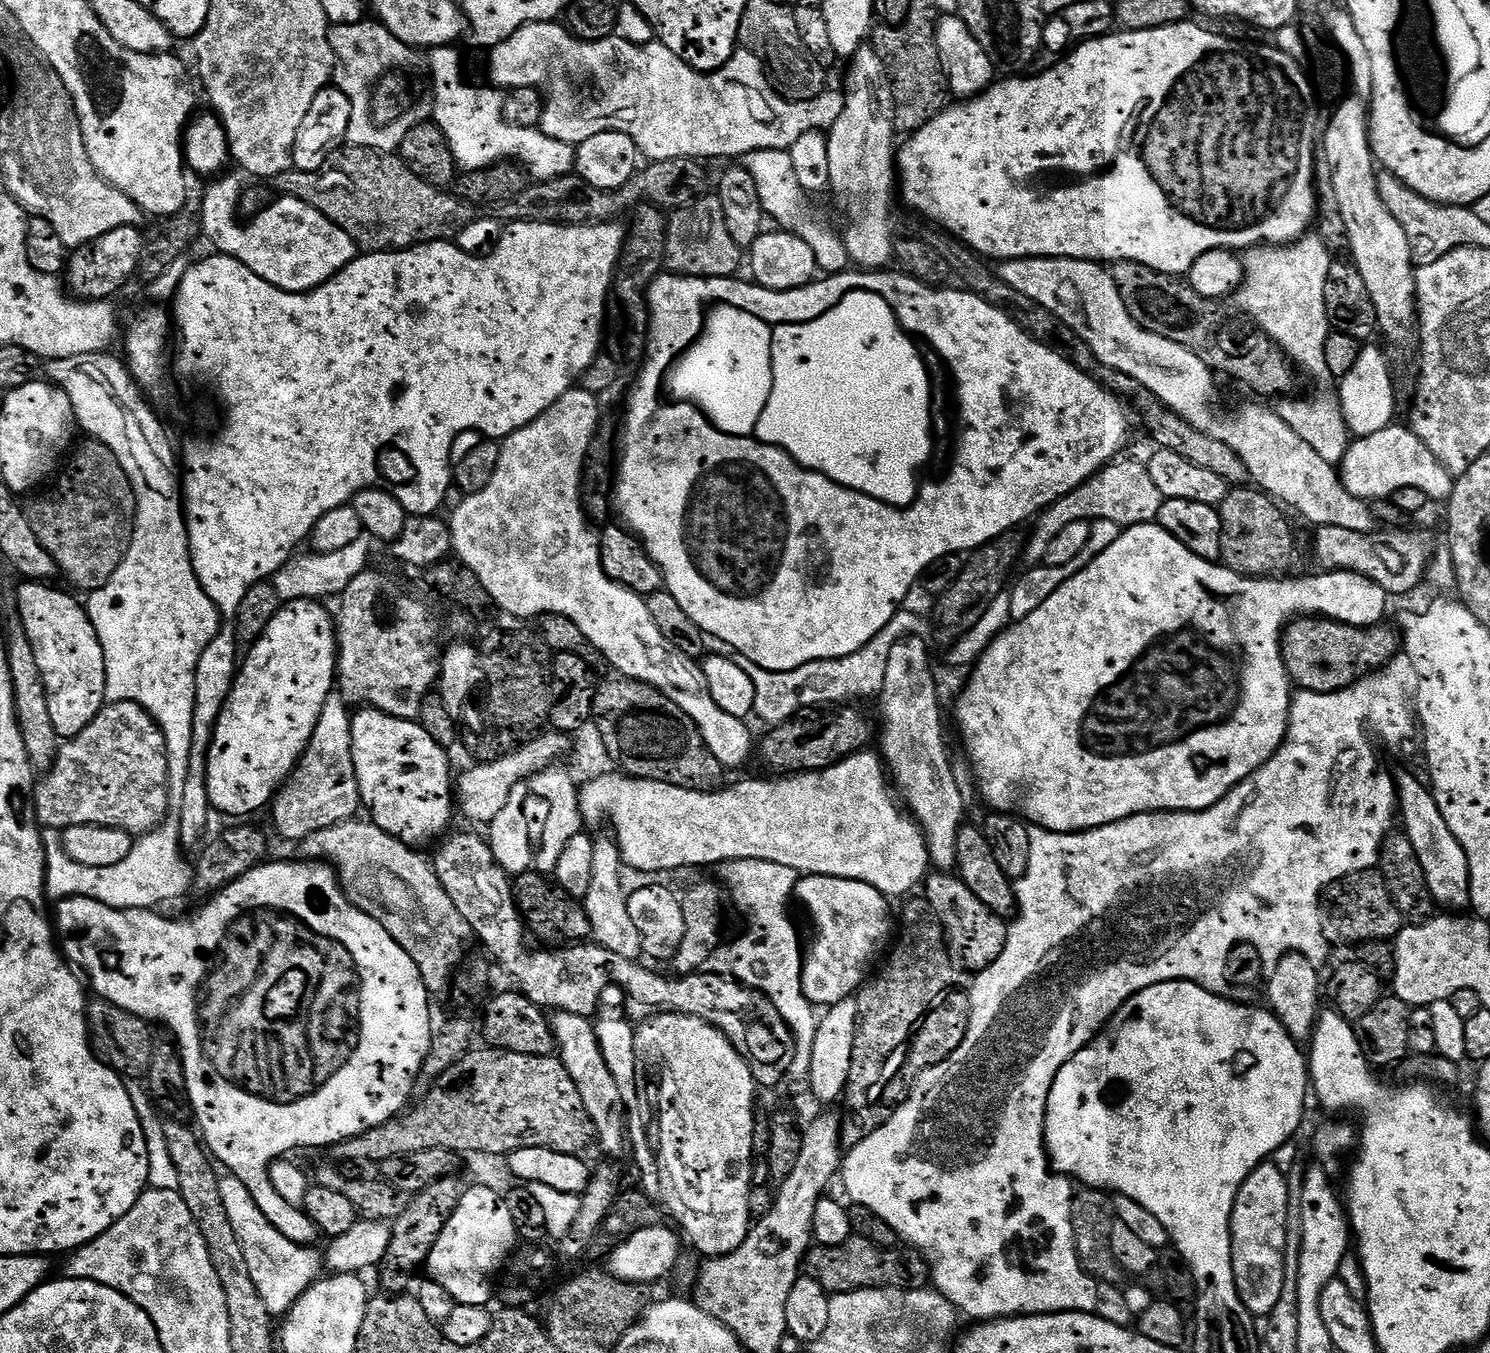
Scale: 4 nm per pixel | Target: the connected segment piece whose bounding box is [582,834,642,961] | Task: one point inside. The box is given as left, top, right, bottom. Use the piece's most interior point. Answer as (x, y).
(606, 903)

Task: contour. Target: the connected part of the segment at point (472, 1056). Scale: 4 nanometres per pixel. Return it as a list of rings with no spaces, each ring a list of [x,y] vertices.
[[[483,1047],[468,1051],[457,1064],[438,1077],[427,1094],[419,1097],[393,1120],[387,1120],[382,1126],[371,1128],[361,1136],[332,1145],[331,1159],[345,1160],[348,1164],[379,1166],[396,1155],[424,1150],[448,1150],[459,1154],[481,1152],[484,1156],[504,1158],[514,1150],[527,1148],[545,1148],[575,1156],[593,1147],[596,1139],[594,1122],[590,1122],[590,1114],[586,1114],[586,1105],[582,1103],[582,1094],[578,1094],[578,1086],[574,1086],[574,1078],[570,1078],[559,1058],[555,1055],[514,1054],[501,1048]]]

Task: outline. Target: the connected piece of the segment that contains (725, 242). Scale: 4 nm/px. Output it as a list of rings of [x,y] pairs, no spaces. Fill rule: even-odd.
[[[709,194],[684,208],[677,208],[668,216],[666,230],[666,250],[664,251],[664,268],[678,276],[705,276],[706,278],[735,277],[740,268],[742,249],[734,238],[730,238],[730,230],[726,230],[726,214],[722,214],[722,202],[719,195]]]

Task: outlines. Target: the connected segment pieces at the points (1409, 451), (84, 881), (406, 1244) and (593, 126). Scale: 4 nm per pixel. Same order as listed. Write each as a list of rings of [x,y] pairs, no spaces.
[[[1388,425],[1375,434],[1357,437],[1349,443],[1340,465],[1344,489],[1365,502],[1389,499],[1400,489],[1422,490],[1429,501],[1446,502],[1455,484],[1452,473],[1437,462],[1429,447],[1412,432],[1411,427],[1398,425]]]
[[[172,814],[160,827],[137,839],[132,845],[130,854],[118,862],[118,866],[102,866],[91,868],[82,866],[82,862],[74,862],[66,855],[63,847],[49,847],[46,852],[46,871],[44,886],[49,897],[59,902],[69,896],[85,896],[91,900],[102,902],[111,908],[146,908],[155,909],[156,904],[164,904],[167,900],[176,900],[184,896],[194,884],[194,868],[191,863],[180,857],[180,817]]]
[[[447,1178],[426,1185],[421,1192],[417,1192],[405,1203],[402,1214],[391,1221],[390,1246],[384,1254],[382,1267],[379,1269],[379,1272],[381,1271],[380,1284],[384,1287],[381,1289],[385,1293],[403,1293],[407,1289],[404,1287],[408,1284],[408,1275],[415,1268],[420,1267],[421,1269],[425,1265],[434,1242],[438,1242],[446,1222],[452,1217],[452,1212],[460,1201],[462,1184],[459,1184],[458,1180]]]
[[[547,20],[537,24],[527,24],[518,30],[514,30],[514,34],[510,34],[510,38],[506,38],[501,44],[497,44],[495,48],[491,49],[489,56],[492,57],[488,60],[488,76],[493,80],[491,83],[497,89],[539,90],[542,93],[544,109],[540,114],[538,127],[541,132],[545,132],[550,138],[554,138],[558,142],[566,142],[567,144],[578,146],[582,142],[586,142],[586,138],[594,138],[594,134],[621,132],[629,136],[636,144],[637,149],[643,155],[645,152],[649,156],[647,159],[652,162],[669,160],[670,158],[690,158],[691,160],[709,162],[708,160],[714,159],[715,156],[737,156],[737,158],[743,158],[749,156],[751,152],[757,152],[758,150],[770,150],[771,148],[788,150],[791,149],[794,142],[798,142],[798,138],[802,138],[802,134],[832,128],[834,122],[838,122],[838,114],[842,114],[842,106],[844,105],[844,93],[840,90],[836,90],[836,92],[825,90],[822,94],[818,94],[818,98],[813,100],[784,99],[784,97],[779,96],[773,90],[772,83],[769,82],[768,75],[764,73],[764,67],[760,59],[754,54],[750,54],[750,50],[745,48],[737,47],[735,54],[716,72],[690,74],[688,64],[682,62],[682,58],[678,58],[678,54],[674,54],[674,50],[670,50],[662,43],[645,42],[643,44],[633,44],[631,39],[624,37],[623,40],[620,34],[613,34],[605,38],[605,40],[579,40],[578,37],[568,31],[563,23],[549,22]]]

